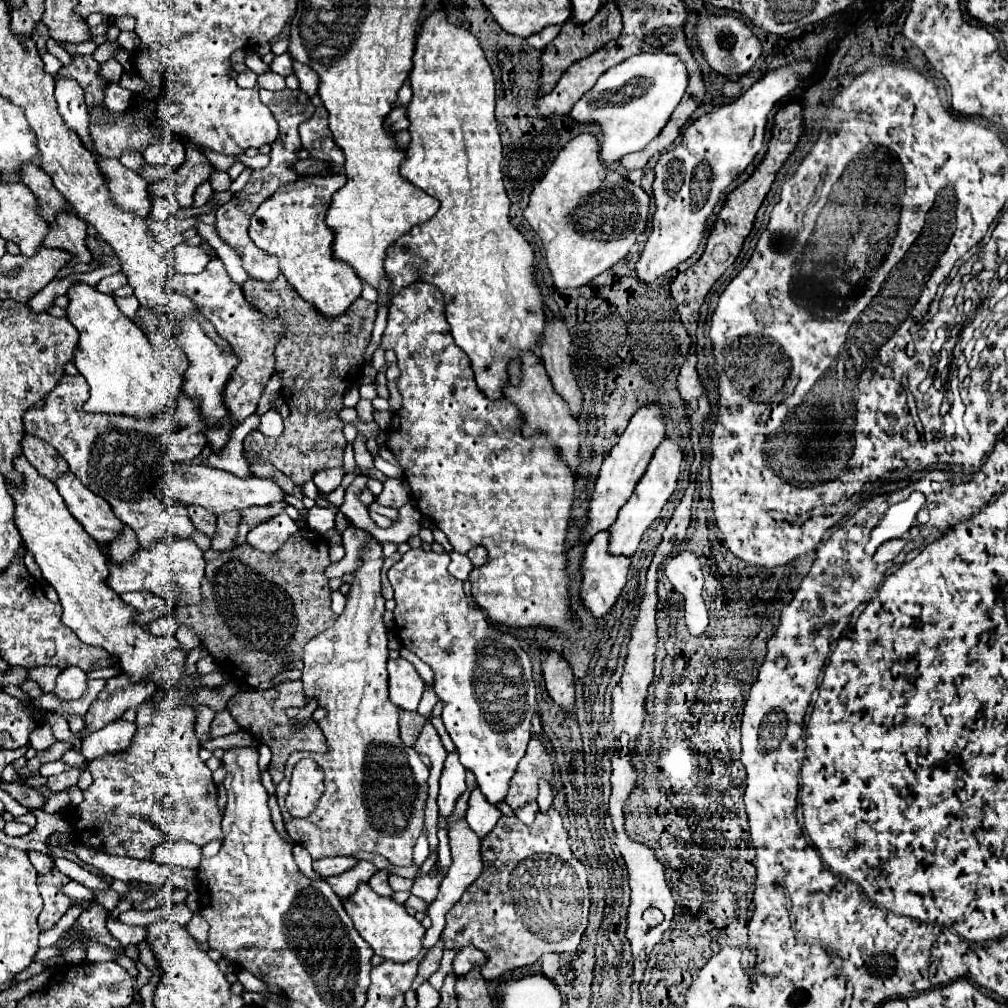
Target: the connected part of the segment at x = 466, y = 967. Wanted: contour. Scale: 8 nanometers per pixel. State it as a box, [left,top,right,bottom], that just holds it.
[454,947,488,973]

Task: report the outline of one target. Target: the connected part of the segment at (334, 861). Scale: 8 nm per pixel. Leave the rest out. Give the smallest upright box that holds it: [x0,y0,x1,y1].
[312,855,358,877]

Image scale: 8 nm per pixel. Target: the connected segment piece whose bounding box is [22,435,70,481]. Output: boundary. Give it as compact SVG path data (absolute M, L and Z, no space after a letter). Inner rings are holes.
M24 435L24 441L22 441L22 453L24 457L32 463L32 467L46 479L50 481L56 481L58 477L66 475L70 469L68 469L68 463L56 453L54 447L46 445L42 439L38 437L30 437L30 435Z

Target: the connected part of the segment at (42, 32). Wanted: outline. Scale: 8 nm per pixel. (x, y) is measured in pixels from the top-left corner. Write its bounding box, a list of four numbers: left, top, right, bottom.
[32,23,50,55]

